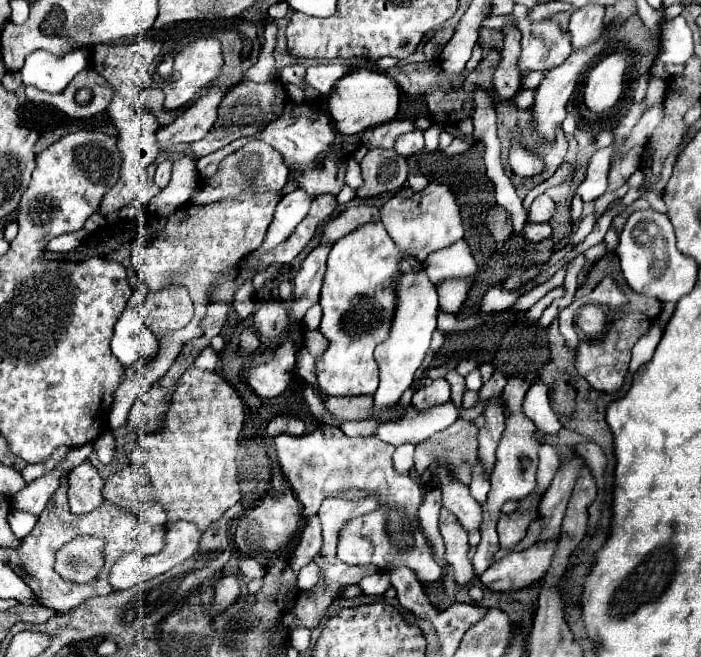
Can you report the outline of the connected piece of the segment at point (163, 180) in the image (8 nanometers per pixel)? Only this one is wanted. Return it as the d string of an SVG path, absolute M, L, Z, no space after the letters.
M165 159L165 161L161 161L161 163L157 165L155 183L157 183L159 187L165 187L165 185L169 183L169 179L171 179L171 165L173 165L171 159Z

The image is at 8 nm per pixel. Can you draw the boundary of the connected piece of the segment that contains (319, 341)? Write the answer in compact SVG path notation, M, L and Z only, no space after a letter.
M305 331L305 333L303 333L303 339L305 339L305 345L307 345L307 349L311 351L313 357L317 357L319 353L323 353L323 349L325 349L325 339L321 337L319 331Z

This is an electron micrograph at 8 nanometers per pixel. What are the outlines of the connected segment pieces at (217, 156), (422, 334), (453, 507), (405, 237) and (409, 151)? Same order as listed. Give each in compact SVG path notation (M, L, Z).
M237 139L237 141L233 141L231 145L227 145L227 147L223 147L223 149L215 151L215 153L209 153L209 155L201 157L201 159L197 161L197 171L199 171L201 179L209 179L211 175L215 175L215 171L217 171L217 167L219 167L219 163L221 163L227 155L235 153L237 149L241 149L245 143L247 143L245 139Z
M403 273L399 283L397 283L397 313L393 317L393 325L391 325L391 333L389 339L381 345L375 347L375 359L379 363L379 371L381 371L381 383L377 393L373 395L373 407L371 407L371 415L359 421L347 421L341 423L339 427L343 429L343 433L351 439L355 437L371 437L377 433L377 427L383 423L381 415L385 411L385 407L395 405L399 401L399 397L403 395L403 391L407 391L413 383L413 375L419 369L419 365L425 359L425 353L429 351L429 343L431 343L431 335L437 327L437 305L439 305L439 297L437 288L431 281L427 281L425 273Z
M439 465L437 477L443 481L443 507L457 515L465 529L479 529L481 525L481 505L469 495L469 487L453 481L449 469Z
M433 181L421 193L415 193L409 187L399 191L391 201L381 207L381 223L399 245L399 249L407 255L417 257L419 261L425 261L429 253L443 249L445 245L451 245L453 241L463 237L461 213L451 189Z
M415 129L411 133L401 135L397 139L397 143L395 143L395 151L403 153L405 157L413 155L417 149L423 149L423 131L421 129Z

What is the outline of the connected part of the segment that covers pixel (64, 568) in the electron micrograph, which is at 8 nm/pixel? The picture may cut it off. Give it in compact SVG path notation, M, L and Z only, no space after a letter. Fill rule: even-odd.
M77 537L73 543L67 543L65 549L71 551L59 550L56 553L55 571L71 581L91 581L103 565L103 541L95 537Z

